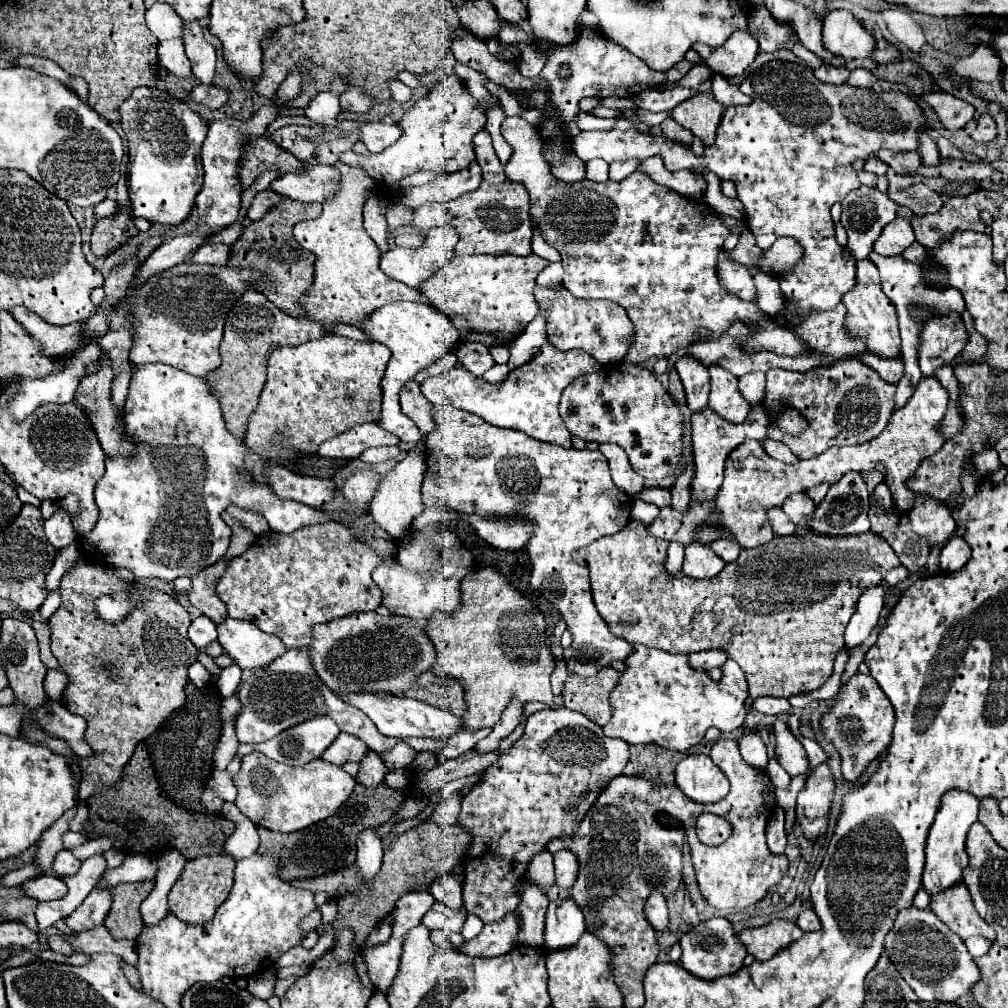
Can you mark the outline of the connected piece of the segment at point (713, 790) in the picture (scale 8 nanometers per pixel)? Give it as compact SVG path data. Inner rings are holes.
M691 753L675 769L677 787L695 803L717 803L729 793L729 779L709 755Z

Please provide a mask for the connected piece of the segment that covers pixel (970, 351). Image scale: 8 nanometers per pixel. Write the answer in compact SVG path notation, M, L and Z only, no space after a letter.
M967 311L961 313L961 319L963 319L965 329L967 329L967 335L969 335L969 341L967 341L965 349L961 351L961 355L963 355L965 359L969 359L969 361L975 363L975 361L979 361L979 359L985 355L985 345L987 345L987 341L975 331L973 319L971 319L971 315L969 315Z

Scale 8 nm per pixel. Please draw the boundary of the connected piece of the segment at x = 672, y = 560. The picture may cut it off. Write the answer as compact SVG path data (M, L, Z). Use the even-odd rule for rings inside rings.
M671 541L669 545L669 551L667 551L667 569L671 573L677 573L681 569L681 563L683 563L683 545L677 543L677 541Z

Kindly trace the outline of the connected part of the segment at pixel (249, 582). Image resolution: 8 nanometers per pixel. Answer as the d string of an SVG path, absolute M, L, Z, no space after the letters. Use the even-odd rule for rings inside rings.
M323 523L303 527L291 535L267 533L249 547L247 553L235 557L221 581L217 583L217 595L227 605L227 613L233 619L245 619L255 623L261 631L277 635L287 649L303 647L311 641L311 627L327 623L337 617L345 617L357 611L375 611L381 605L381 591L371 579L371 571L383 563L383 557L367 543L353 541L349 529L343 523Z

